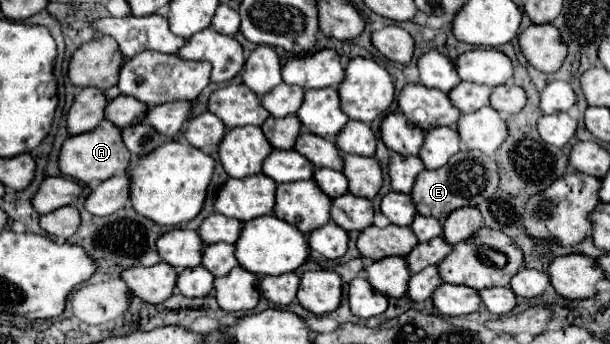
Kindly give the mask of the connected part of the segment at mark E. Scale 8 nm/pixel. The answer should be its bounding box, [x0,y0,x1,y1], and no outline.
[412,150,498,220]

